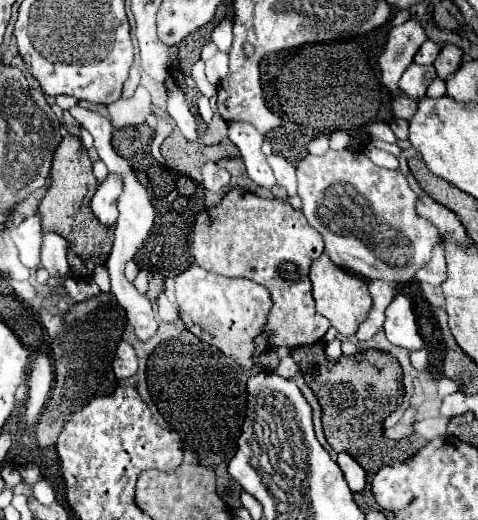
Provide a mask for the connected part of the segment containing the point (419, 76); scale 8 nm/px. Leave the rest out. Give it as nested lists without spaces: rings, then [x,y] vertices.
[[[411,63],[405,73],[401,75],[401,83],[399,83],[399,89],[407,95],[407,97],[413,97],[413,99],[419,99],[425,95],[427,91],[427,85],[437,77],[435,73],[435,67],[433,65],[417,65],[417,63]]]

